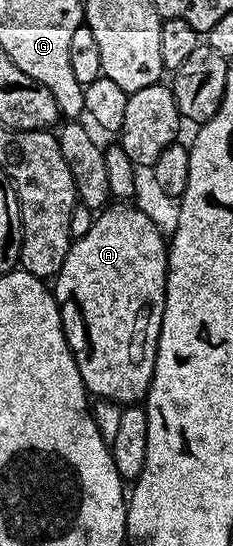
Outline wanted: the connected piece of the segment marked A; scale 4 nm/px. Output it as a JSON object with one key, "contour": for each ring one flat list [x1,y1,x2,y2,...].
{"contour":[[118,200,107,205,95,217,92,228,84,232,84,236,73,239,70,244,68,256,64,256,64,264,60,272,53,279,52,293,58,302,58,311,62,317,62,331,66,334,66,343,70,345,70,351,74,353,74,359,78,365,80,376,84,380,87,391,98,398,107,398,110,402,119,404,138,404,145,399,150,390,150,381,154,375,156,364,156,352,158,351,158,337,162,327,164,316,164,304,166,303,166,256,168,253,167,239,157,230,156,224,152,222,135,204,127,204]]}

